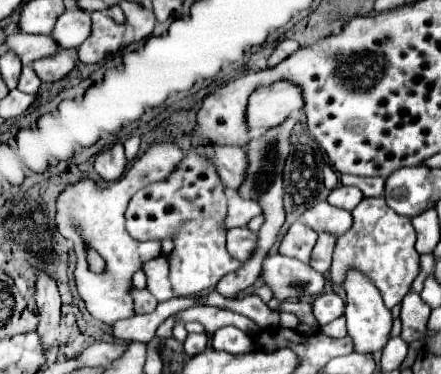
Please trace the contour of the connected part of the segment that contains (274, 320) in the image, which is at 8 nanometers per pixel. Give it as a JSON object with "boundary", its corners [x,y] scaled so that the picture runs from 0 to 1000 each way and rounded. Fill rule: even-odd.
{"boundary":[[[492,778],[465,789],[451,816],[497,816],[501,826],[519,826],[574,853],[592,880],[615,880],[633,869],[633,837],[615,832],[587,789],[556,789],[551,799],[510,799]],[[488,805],[488,810],[483,810]]]}

